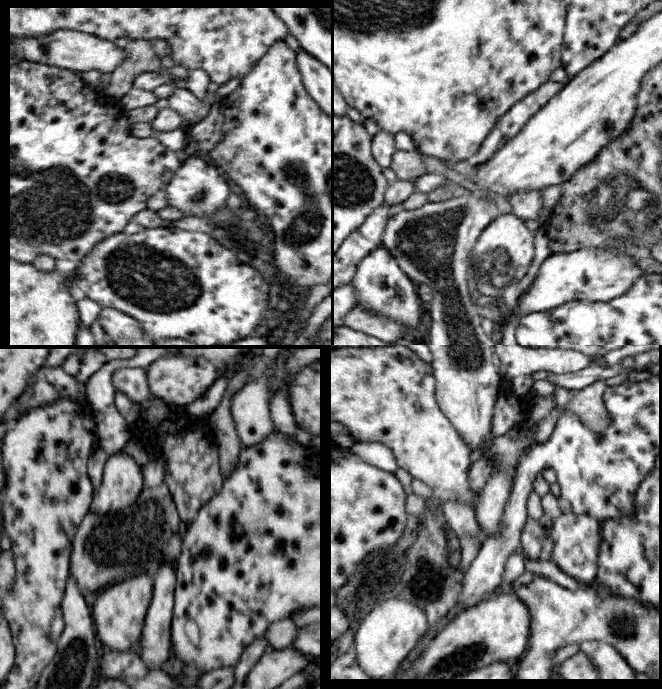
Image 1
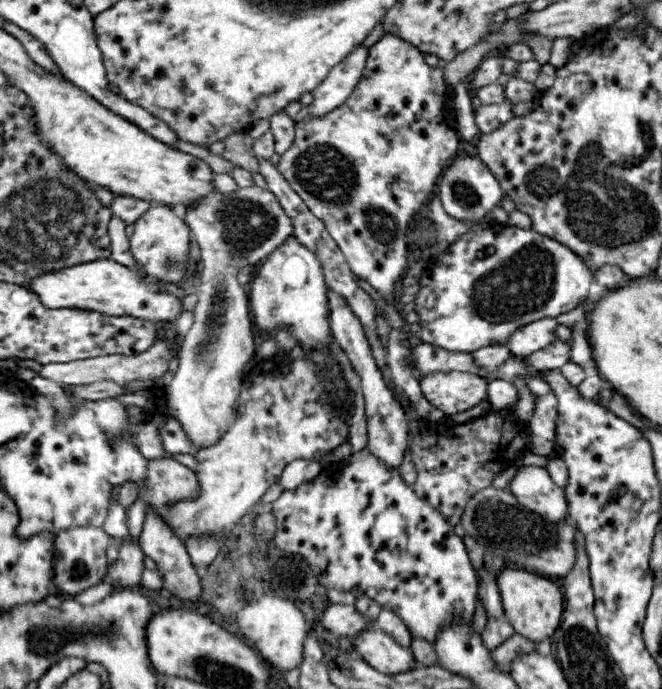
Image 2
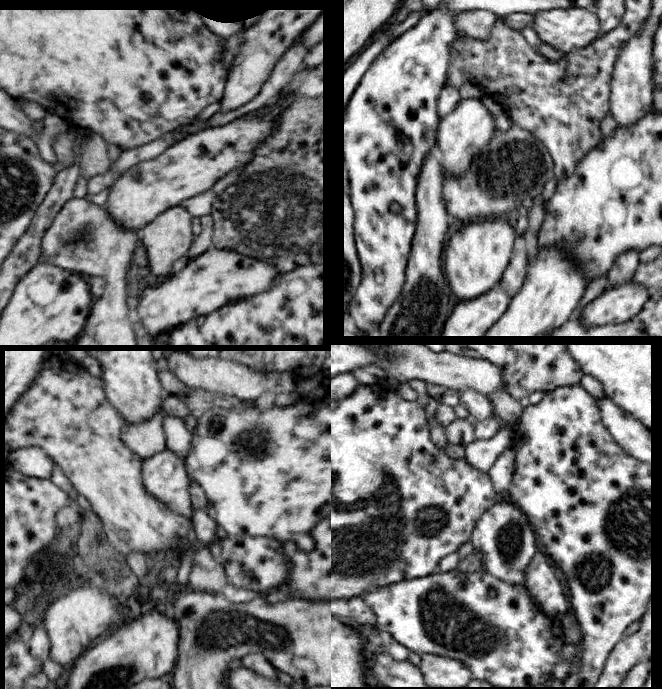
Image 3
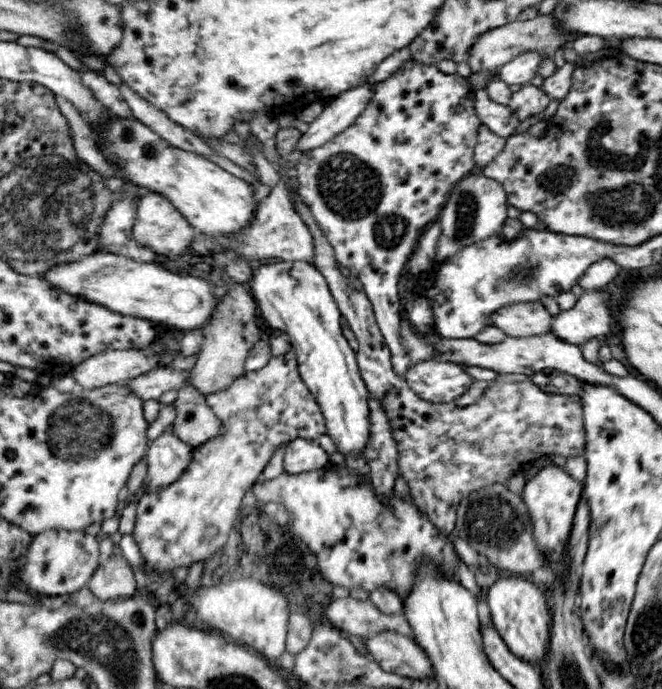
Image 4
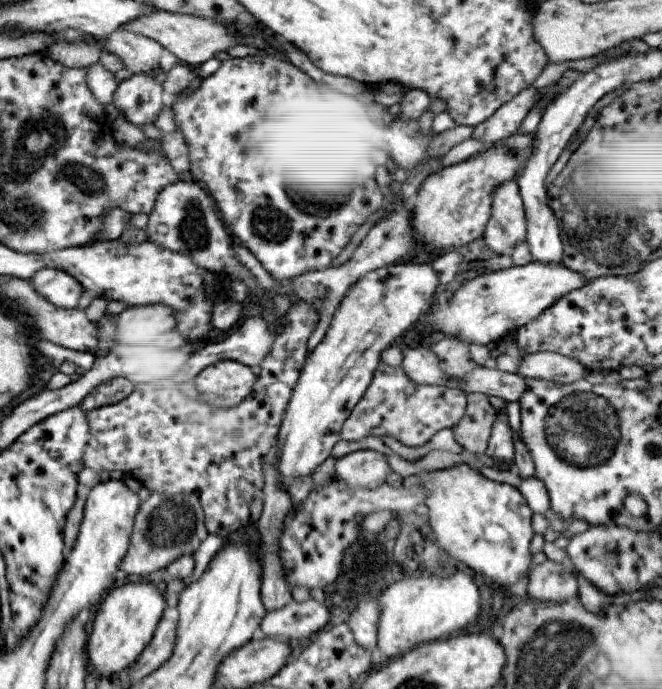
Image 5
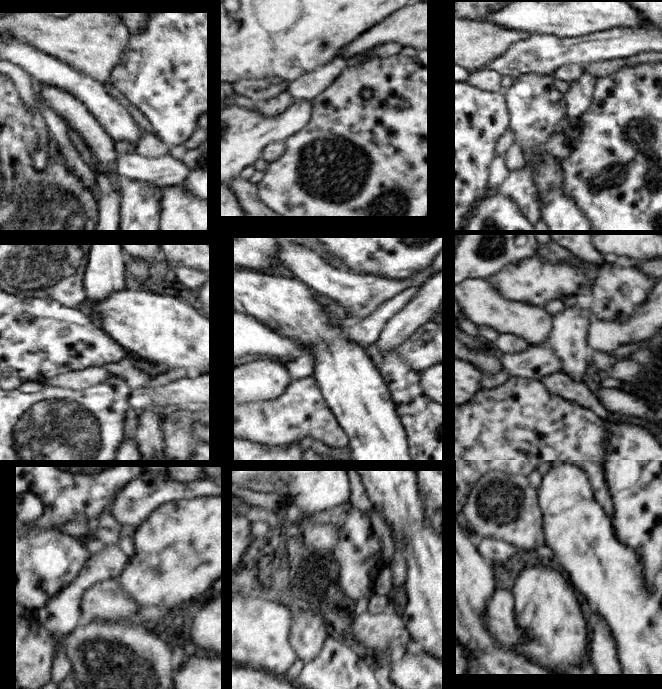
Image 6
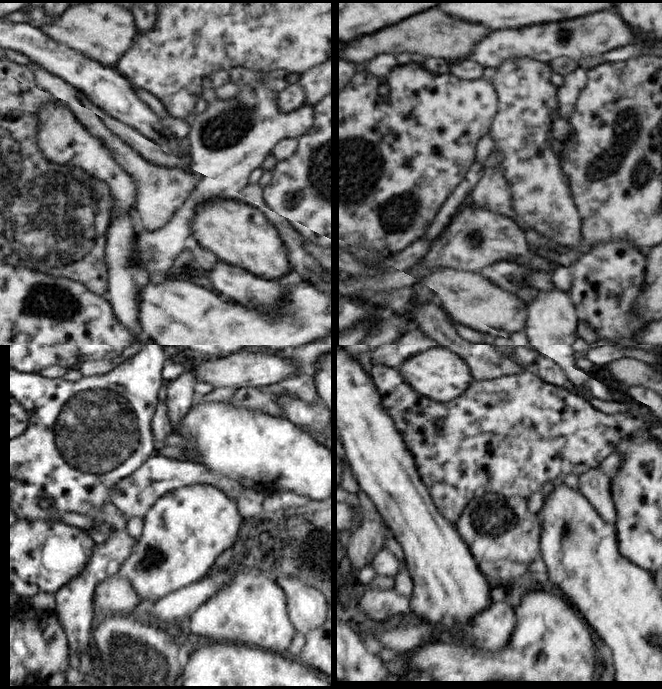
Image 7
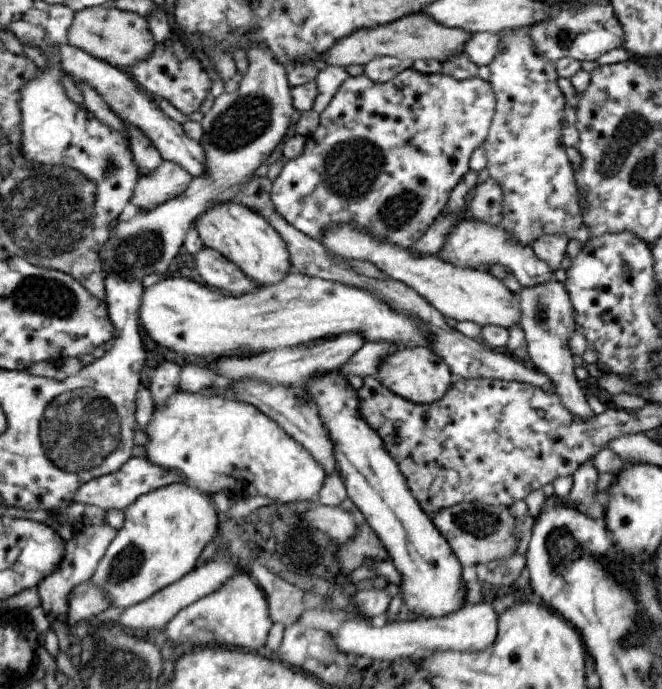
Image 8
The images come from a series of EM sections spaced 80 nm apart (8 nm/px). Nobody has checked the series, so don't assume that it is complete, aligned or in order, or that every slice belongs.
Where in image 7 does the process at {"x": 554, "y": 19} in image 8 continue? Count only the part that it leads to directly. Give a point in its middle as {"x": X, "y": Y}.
{"x": 592, "y": 36}

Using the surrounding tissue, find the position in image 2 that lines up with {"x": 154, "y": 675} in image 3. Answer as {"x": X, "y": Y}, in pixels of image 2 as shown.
{"x": 180, "y": 679}

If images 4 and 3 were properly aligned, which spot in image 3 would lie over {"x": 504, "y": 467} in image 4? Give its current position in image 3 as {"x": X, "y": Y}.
{"x": 511, "y": 110}

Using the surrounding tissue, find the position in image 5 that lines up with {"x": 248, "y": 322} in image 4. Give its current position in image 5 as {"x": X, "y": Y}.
{"x": 430, "y": 330}

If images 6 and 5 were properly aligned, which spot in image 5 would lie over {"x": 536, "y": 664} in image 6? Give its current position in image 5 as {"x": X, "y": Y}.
{"x": 135, "y": 686}

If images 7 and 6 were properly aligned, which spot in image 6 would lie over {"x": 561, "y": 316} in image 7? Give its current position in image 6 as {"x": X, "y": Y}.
{"x": 578, "y": 322}

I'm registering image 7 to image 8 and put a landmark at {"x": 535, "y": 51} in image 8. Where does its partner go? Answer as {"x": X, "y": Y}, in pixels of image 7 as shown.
{"x": 535, "y": 50}

